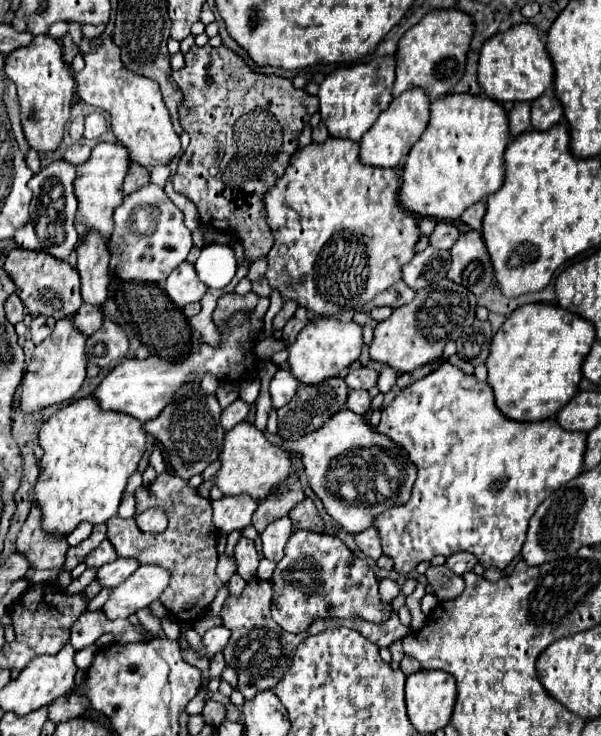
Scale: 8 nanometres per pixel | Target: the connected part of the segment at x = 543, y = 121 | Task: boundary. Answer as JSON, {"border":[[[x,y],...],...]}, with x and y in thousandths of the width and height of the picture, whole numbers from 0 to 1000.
{"border":[[[905,126],[892,137],[885,137],[882,154],[885,154],[885,173],[892,178],[915,175],[918,170],[932,167],[935,156],[938,156],[932,137],[925,137],[918,126]]]}

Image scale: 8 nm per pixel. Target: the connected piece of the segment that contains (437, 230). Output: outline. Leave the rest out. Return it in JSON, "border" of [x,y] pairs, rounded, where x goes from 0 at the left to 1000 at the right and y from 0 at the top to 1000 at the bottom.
{"border":[[[725,303],[725,308],[722,308],[722,314],[715,317],[715,322],[712,322],[712,327],[715,327],[715,333],[719,336],[725,336],[725,338],[752,338],[752,333],[759,330],[759,325],[762,325],[762,319],[765,319],[765,314],[755,308],[755,306],[749,306],[749,303]]]}

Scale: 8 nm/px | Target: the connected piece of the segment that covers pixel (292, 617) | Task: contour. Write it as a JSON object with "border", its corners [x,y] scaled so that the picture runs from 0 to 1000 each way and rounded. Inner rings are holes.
{"border":[[[493,721],[473,743],[473,757],[459,765],[449,787],[459,795],[459,811],[453,811],[453,841],[479,860],[502,860],[519,849],[522,841],[576,841],[599,838],[619,846],[636,846],[652,836],[652,825],[639,822],[629,806],[629,787],[619,773],[592,757],[566,732]],[[483,800],[506,800],[506,827],[499,825],[496,808],[483,808]]]}

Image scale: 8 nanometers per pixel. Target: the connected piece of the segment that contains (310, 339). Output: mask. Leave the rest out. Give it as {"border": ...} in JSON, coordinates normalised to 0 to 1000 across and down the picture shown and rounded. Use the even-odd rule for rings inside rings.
{"border":[[[556,431],[519,433],[479,471],[483,507],[506,523],[529,523],[539,515],[566,510],[569,501],[586,496],[602,477],[602,444],[589,436],[562,436]]]}

